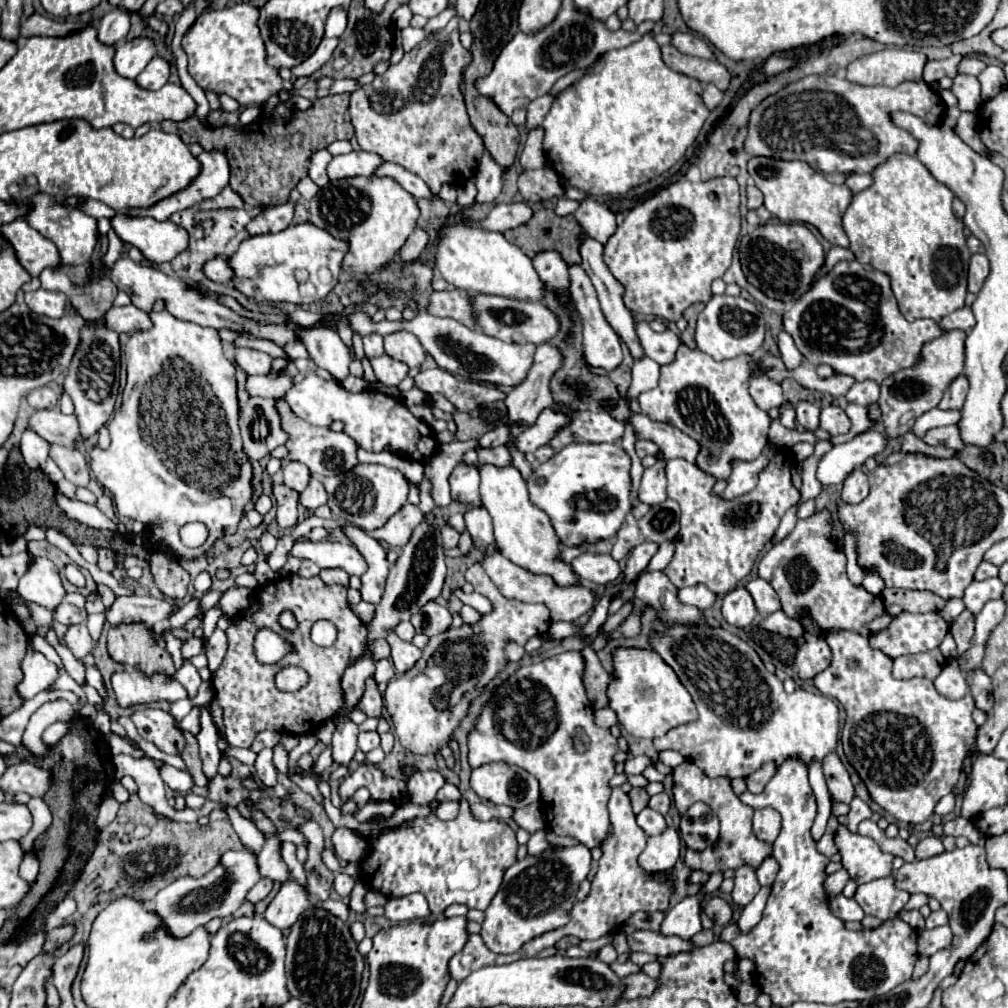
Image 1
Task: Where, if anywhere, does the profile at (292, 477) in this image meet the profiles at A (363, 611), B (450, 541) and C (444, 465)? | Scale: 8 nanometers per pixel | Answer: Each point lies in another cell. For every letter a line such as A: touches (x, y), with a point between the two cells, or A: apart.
A: apart
B: apart
C: apart

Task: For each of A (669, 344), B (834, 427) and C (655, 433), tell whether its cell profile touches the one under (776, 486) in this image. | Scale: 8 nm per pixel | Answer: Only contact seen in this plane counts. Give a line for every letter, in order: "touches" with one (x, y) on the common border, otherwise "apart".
A: apart
B: apart
C: touches (681, 458)

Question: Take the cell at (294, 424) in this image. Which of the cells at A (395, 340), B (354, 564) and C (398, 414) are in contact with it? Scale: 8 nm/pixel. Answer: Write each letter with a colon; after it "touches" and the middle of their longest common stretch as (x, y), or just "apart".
A: apart
B: apart
C: touches (300, 417)

